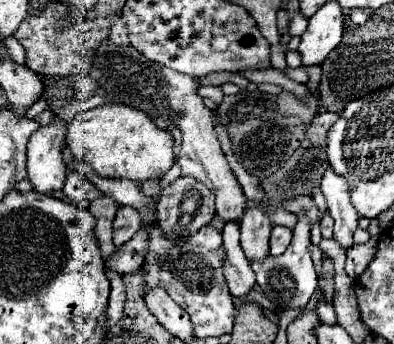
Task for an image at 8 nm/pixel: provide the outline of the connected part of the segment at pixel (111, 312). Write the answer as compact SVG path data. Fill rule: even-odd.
M105 268L105 274L111 282L111 296L109 296L109 310L107 310L107 328L113 328L125 310L125 300L127 300L127 292L125 292L125 284L123 284L123 276L113 272L111 268Z

